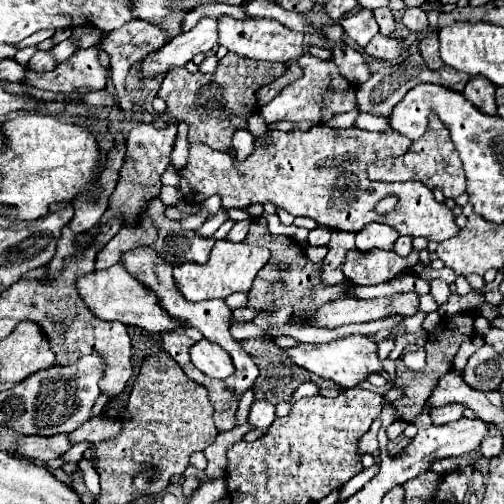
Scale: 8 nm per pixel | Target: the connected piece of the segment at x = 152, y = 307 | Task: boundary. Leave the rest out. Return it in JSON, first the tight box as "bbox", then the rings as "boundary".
{"bbox":[76,264,180,332],"boundary":[[[114,264],[106,270],[94,270],[86,276],[80,276],[76,280],[76,290],[86,302],[86,306],[100,318],[100,320],[118,320],[126,326],[140,326],[152,332],[164,332],[174,330],[180,326],[178,320],[170,318],[162,308],[158,306],[156,294],[152,294],[148,288],[140,286],[138,280],[134,280],[120,264]]]}

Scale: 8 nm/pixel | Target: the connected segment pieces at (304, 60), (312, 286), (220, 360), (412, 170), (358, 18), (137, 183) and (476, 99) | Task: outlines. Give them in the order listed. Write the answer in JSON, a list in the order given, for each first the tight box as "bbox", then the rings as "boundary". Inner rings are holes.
[{"bbox":[260,51,356,124],"boundary":[[[307,51],[298,58],[298,64],[304,70],[302,78],[296,80],[294,84],[288,84],[272,102],[268,102],[264,108],[260,108],[260,116],[266,122],[278,122],[278,120],[302,122],[302,120],[308,120],[314,124],[326,124],[336,114],[356,110],[356,86],[350,84],[340,74],[340,70],[332,58],[320,60],[320,58],[314,58]]]},{"bbox":[244,220,354,326],"boundary":[[[264,220],[252,222],[250,232],[248,232],[248,236],[246,236],[244,242],[256,244],[256,246],[264,246],[264,248],[268,248],[270,254],[272,254],[270,260],[268,260],[268,264],[258,272],[258,276],[256,276],[256,280],[254,280],[254,286],[252,286],[250,292],[248,292],[248,308],[252,308],[252,310],[262,310],[262,308],[270,306],[270,300],[276,300],[276,308],[280,308],[286,300],[290,300],[290,304],[294,306],[290,324],[304,326],[306,320],[312,320],[312,316],[316,314],[316,310],[318,310],[320,306],[324,306],[324,304],[328,304],[328,302],[332,302],[332,300],[338,300],[338,298],[350,298],[350,296],[352,296],[350,292],[352,292],[354,286],[352,286],[350,280],[342,280],[342,282],[338,282],[338,284],[334,284],[334,286],[326,286],[326,284],[322,282],[322,278],[320,278],[320,264],[302,262],[302,268],[300,268],[300,260],[298,260],[298,252],[300,252],[300,250],[296,250],[296,256],[294,256],[292,250],[286,252],[286,248],[294,248],[292,240],[284,240],[284,236],[274,236],[274,234],[270,234],[270,232],[268,232],[268,224],[266,224]],[[278,280],[288,286],[288,290],[284,292],[282,298],[274,298],[272,292],[270,292],[270,284],[272,284],[272,282],[278,282]]]},{"bbox":[190,338,234,380],"boundary":[[[202,338],[190,348],[190,358],[192,358],[192,364],[210,378],[224,380],[228,378],[228,374],[234,372],[234,364],[228,352],[218,344],[208,342],[206,338]]]},{"bbox":[370,116,466,198],"boundary":[[[430,116],[428,130],[424,132],[422,138],[412,142],[412,146],[408,148],[408,152],[404,156],[376,160],[370,166],[370,176],[374,180],[384,180],[384,182],[418,180],[418,182],[424,182],[430,190],[440,188],[446,198],[456,198],[456,196],[464,194],[464,190],[466,190],[466,176],[464,176],[460,158],[456,156],[456,148],[450,140],[450,132],[448,132],[448,128],[444,128],[444,124],[436,116]]]},{"bbox":[340,10,378,46],"boundary":[[[358,10],[350,18],[342,18],[340,26],[344,28],[346,36],[350,36],[358,46],[366,46],[376,34],[378,34],[378,24],[374,18],[372,10]]]},{"bbox":[102,124,176,224],"boundary":[[[136,124],[126,138],[126,156],[120,168],[120,180],[116,184],[114,194],[110,196],[110,206],[102,216],[102,224],[116,214],[122,214],[124,220],[134,220],[144,208],[146,202],[160,192],[160,174],[170,164],[170,154],[176,138],[176,124],[166,124],[164,128],[156,128],[154,124]]]},{"bbox":[464,76,496,114],"boundary":[[[472,76],[464,88],[466,100],[470,100],[476,108],[480,108],[486,114],[496,114],[496,102],[494,102],[494,86],[484,76]]]}]

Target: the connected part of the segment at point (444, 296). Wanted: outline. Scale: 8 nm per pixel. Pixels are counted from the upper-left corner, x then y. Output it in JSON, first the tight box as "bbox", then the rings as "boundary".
{"bbox":[428,280,450,306],"boundary":[[[428,280],[430,282],[430,292],[432,292],[432,298],[436,300],[436,304],[438,306],[442,306],[442,304],[446,304],[448,302],[448,298],[450,298],[450,288],[448,288],[448,284],[446,282],[436,282],[436,280]]]}

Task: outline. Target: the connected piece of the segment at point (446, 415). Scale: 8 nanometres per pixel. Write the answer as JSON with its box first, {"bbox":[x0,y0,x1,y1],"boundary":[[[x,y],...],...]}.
{"bbox":[430,404,464,426],"boundary":[[[448,404],[448,406],[442,406],[442,408],[432,408],[430,410],[432,424],[442,426],[442,424],[450,424],[454,420],[460,420],[462,410],[464,410],[464,406],[460,406],[460,404]]]}

